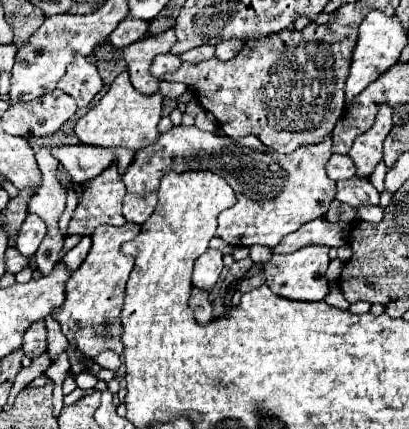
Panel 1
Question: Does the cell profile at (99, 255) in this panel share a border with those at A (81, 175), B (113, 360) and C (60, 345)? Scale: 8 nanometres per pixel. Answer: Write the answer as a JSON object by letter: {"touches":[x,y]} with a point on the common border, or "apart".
{"A":"apart","B":{"touches":[106,350]},"C":{"touches":[60,329]}}

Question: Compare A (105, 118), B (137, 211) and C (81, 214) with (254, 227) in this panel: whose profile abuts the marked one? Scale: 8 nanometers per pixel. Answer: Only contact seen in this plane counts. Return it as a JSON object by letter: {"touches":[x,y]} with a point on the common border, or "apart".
{"A":{"touches":[148,143]},"B":{"touches":[140,194]},"C":{"touches":[124,183]}}

